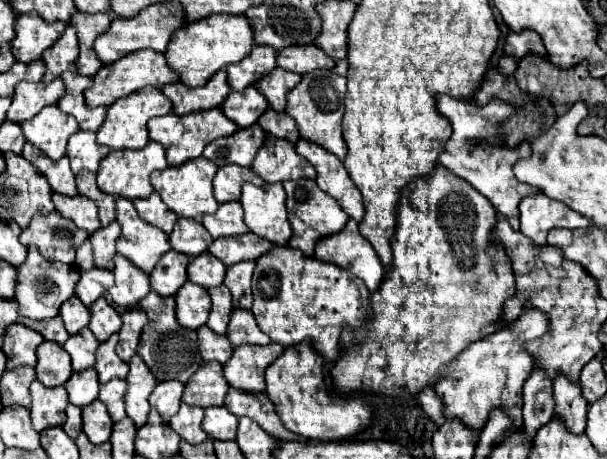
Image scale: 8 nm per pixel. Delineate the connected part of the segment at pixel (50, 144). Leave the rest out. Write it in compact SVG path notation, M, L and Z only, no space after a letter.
M48 106L40 110L32 120L20 124L28 142L38 146L52 160L60 160L66 152L68 138L78 132L78 122L74 116L64 114L58 106Z

